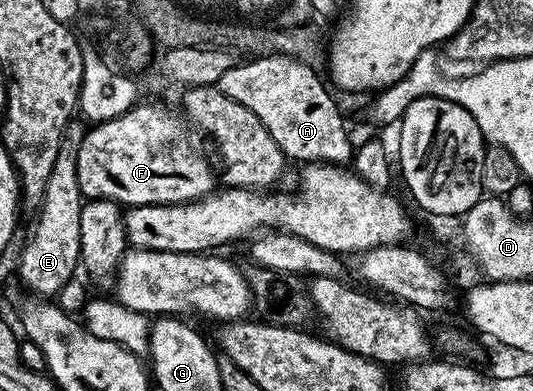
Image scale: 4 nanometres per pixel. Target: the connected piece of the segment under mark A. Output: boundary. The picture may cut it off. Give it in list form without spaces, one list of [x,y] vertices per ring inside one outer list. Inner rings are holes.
[[[260,55],[258,58],[248,59],[248,64],[236,62],[232,68],[225,70],[221,74],[218,87],[229,98],[241,102],[269,130],[273,142],[283,152],[284,157],[291,156],[298,162],[322,162],[324,164],[346,165],[353,156],[353,143],[347,137],[347,124],[343,121],[343,116],[339,113],[339,108],[335,105],[333,97],[327,93],[327,88],[323,85],[323,80],[318,76],[316,69],[309,64],[285,55]]]

